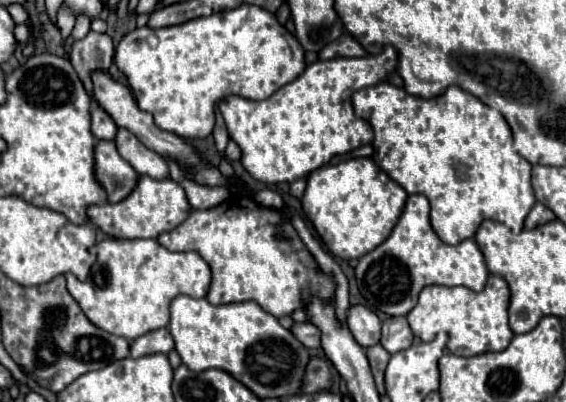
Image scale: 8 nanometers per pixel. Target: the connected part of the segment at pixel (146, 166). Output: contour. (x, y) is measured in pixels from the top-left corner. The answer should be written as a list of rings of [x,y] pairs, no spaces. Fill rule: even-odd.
[[[119,129],[117,137],[115,137],[115,143],[117,143],[117,149],[121,153],[121,157],[125,157],[135,169],[139,175],[149,175],[153,179],[167,179],[169,177],[169,165],[167,161],[147,149],[133,133],[129,133],[127,129]]]

